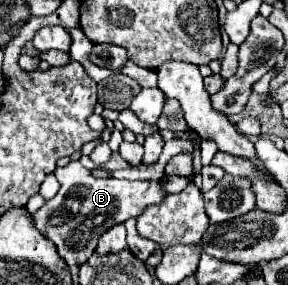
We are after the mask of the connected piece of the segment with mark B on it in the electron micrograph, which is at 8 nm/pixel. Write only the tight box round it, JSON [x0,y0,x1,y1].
[33,162,165,266]

